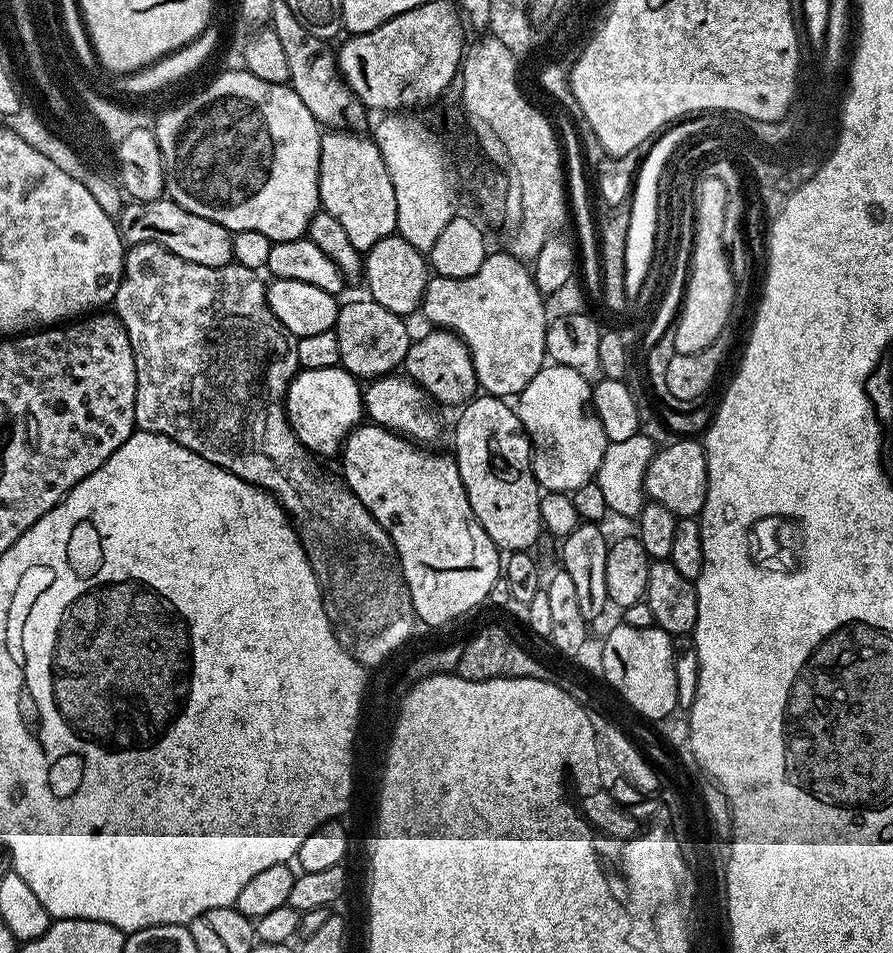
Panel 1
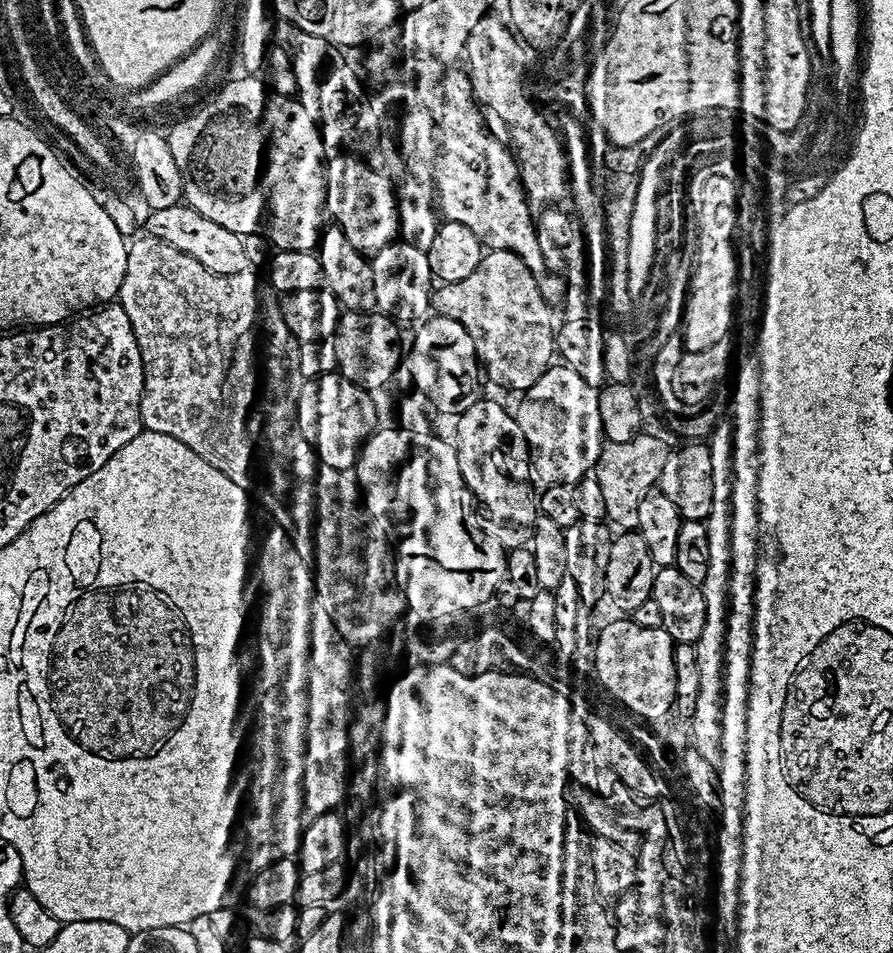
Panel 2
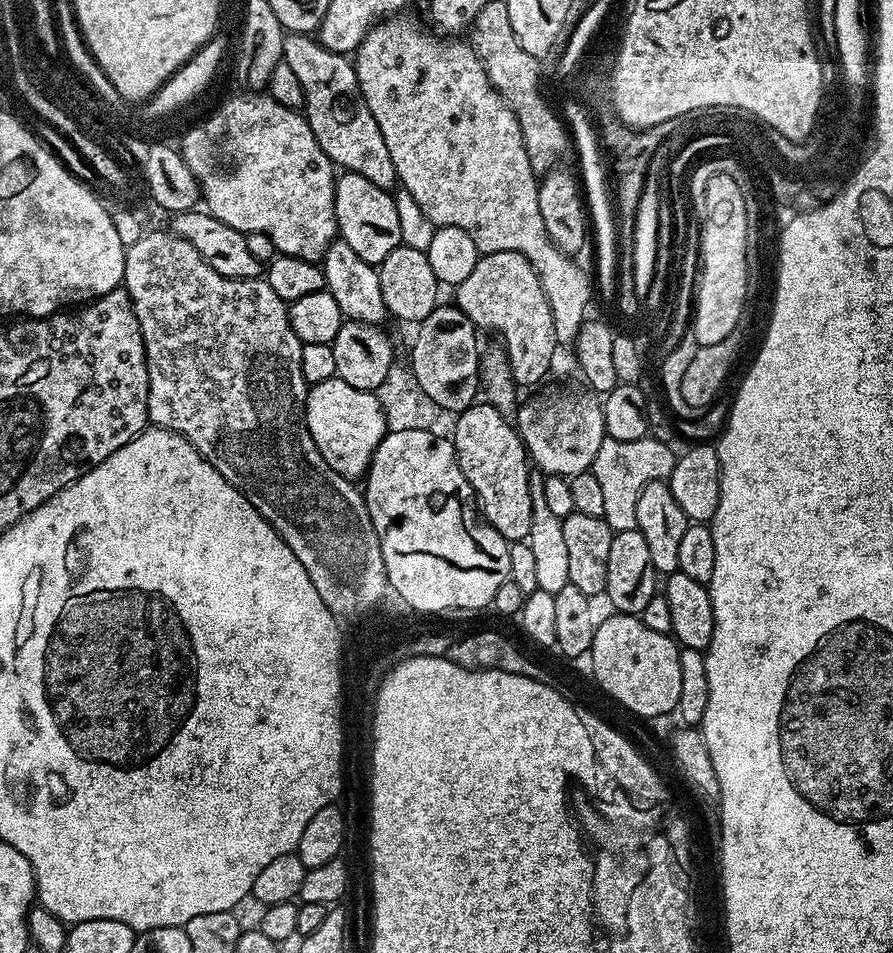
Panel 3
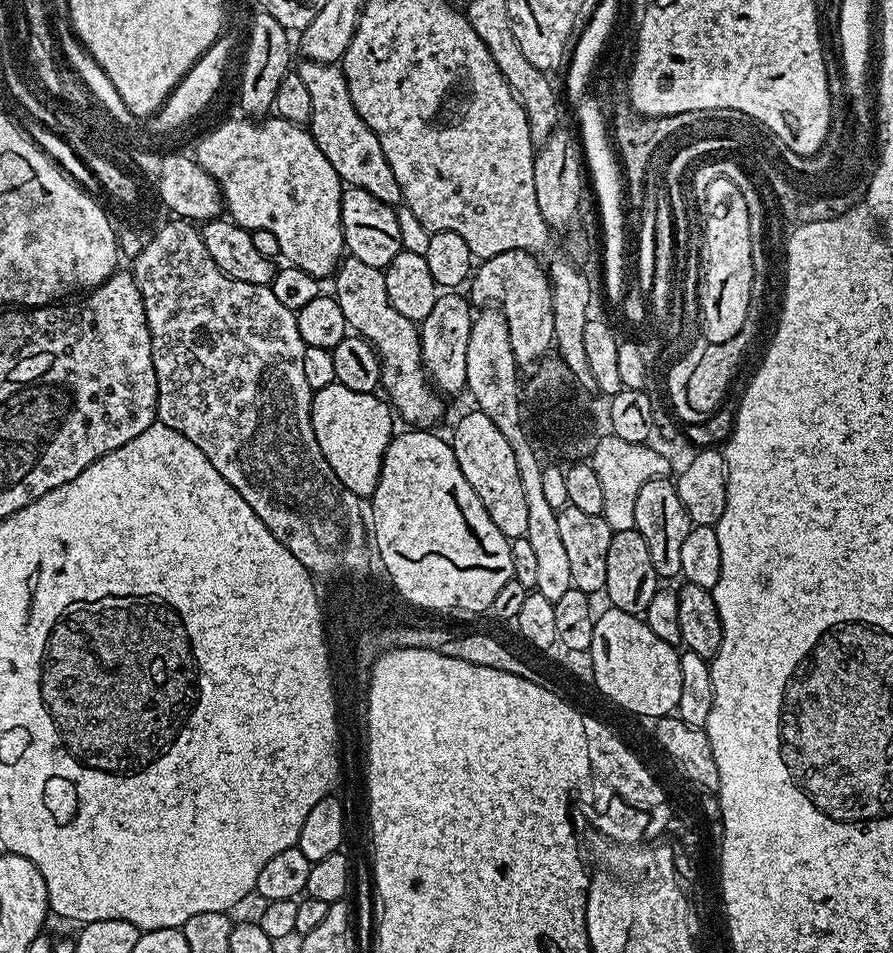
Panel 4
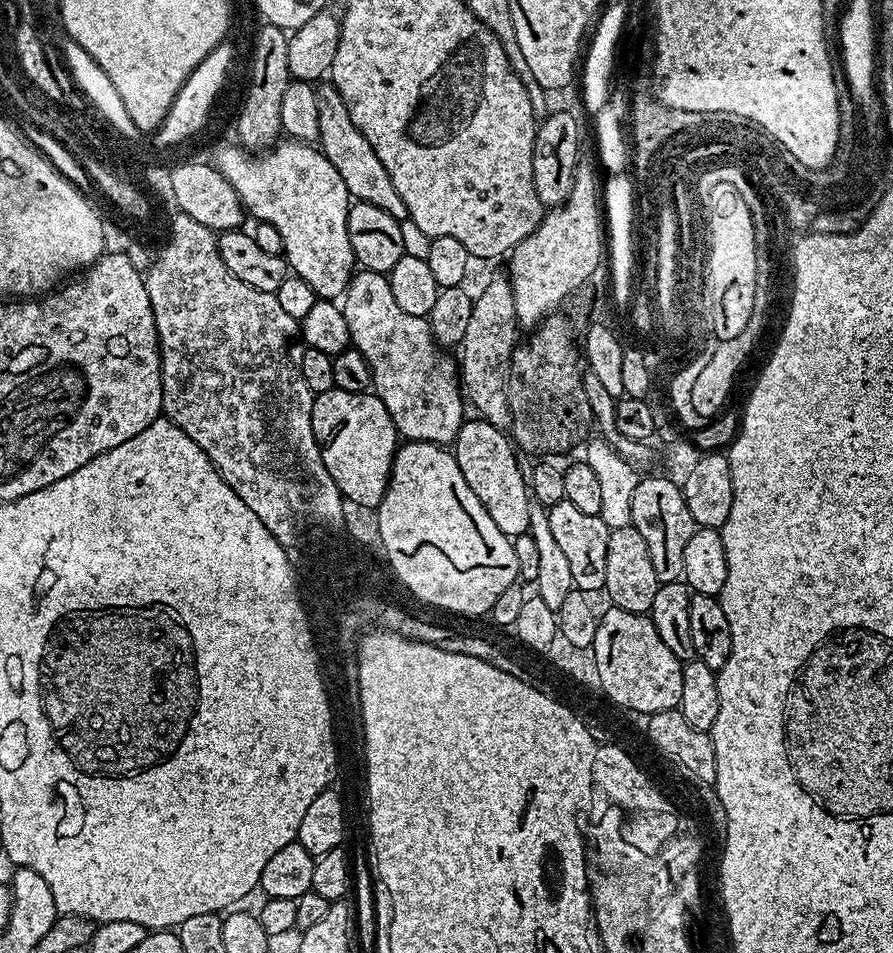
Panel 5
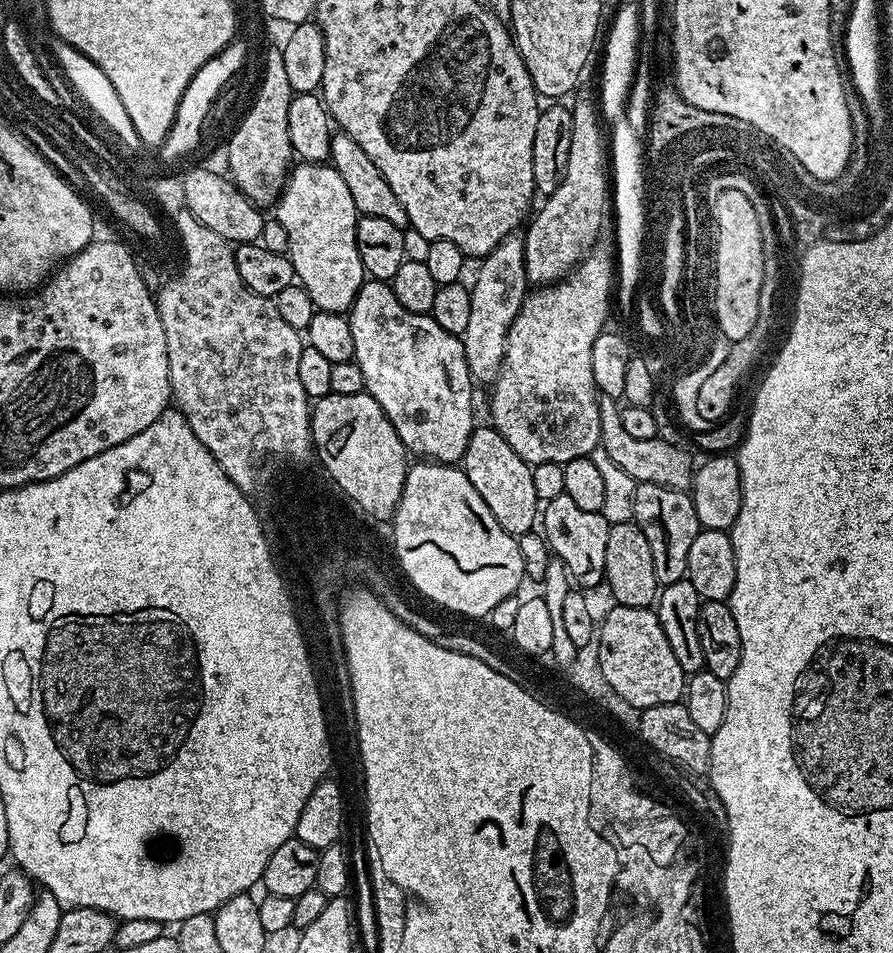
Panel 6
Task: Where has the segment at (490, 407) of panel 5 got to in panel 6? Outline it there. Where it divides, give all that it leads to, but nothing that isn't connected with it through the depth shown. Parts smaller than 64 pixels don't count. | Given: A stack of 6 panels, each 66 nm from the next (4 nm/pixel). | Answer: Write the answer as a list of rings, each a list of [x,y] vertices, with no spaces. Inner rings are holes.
[[[520,234],[507,236],[490,254],[479,261],[476,281],[470,284],[472,301],[470,319],[462,335],[468,369],[477,385],[490,386],[496,381],[500,363],[506,350],[506,338],[514,318],[518,318],[524,297],[530,291],[526,262],[524,261],[524,237]]]

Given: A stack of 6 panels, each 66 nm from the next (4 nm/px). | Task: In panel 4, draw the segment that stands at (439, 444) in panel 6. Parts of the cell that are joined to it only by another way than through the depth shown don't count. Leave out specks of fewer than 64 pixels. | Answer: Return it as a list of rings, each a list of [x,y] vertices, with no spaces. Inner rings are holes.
[[[348,256],[341,259],[339,268],[334,273],[336,289],[334,295],[338,306],[342,306],[342,318],[346,318],[349,329],[355,335],[363,337],[372,345],[373,350],[380,360],[380,384],[382,392],[390,401],[395,415],[405,420],[405,425],[415,426],[420,430],[428,430],[440,420],[440,415],[444,412],[444,404],[441,393],[432,386],[427,373],[424,371],[423,362],[420,358],[420,330],[417,321],[398,314],[394,306],[390,306],[390,294],[386,294],[386,278],[383,271],[374,266],[366,266],[366,262],[358,262],[358,258]]]

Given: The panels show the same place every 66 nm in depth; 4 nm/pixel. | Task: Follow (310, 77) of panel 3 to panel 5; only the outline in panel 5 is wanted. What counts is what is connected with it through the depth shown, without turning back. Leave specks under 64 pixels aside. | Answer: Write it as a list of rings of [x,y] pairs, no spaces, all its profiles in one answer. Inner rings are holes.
[[[331,82],[321,83],[316,88],[316,97],[320,135],[318,147],[334,166],[334,170],[338,170],[342,182],[346,182],[349,197],[356,202],[370,202],[370,206],[378,206],[378,210],[386,210],[386,214],[390,214],[395,220],[407,220],[408,211],[402,198],[398,198],[398,190],[394,190],[394,182],[390,182],[390,174],[386,174],[386,166],[382,166],[378,154],[374,154],[374,146],[370,146],[370,142],[366,142],[358,126],[354,126],[350,118],[350,110],[346,110],[336,87]]]

